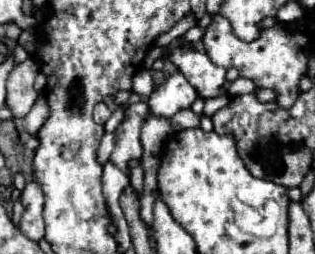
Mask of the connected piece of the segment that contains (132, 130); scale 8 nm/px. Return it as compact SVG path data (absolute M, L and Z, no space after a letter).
M146 102L130 104L126 108L126 120L116 130L116 148L110 156L118 168L128 172L128 160L142 158L142 144L140 144L140 128L142 128L142 116L146 116Z

